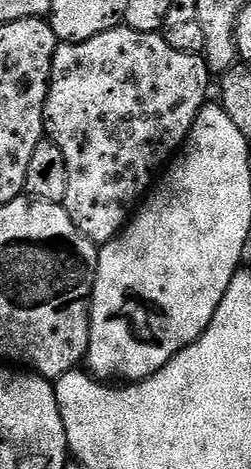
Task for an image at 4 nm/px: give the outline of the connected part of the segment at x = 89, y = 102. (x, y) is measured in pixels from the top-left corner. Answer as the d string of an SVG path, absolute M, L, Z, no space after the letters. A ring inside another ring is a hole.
M125 24L108 32L100 32L100 36L92 36L92 40L59 45L50 69L50 87L42 117L44 134L49 141L56 144L56 148L60 148L60 152L64 152L64 164L68 164L68 192L64 205L68 216L72 216L72 224L76 224L76 228L80 228L80 232L84 232L84 236L88 236L90 242L105 244L121 234L122 227L130 221L134 211L138 209L142 199L159 177L160 171L171 161L172 156L178 153L182 143L190 135L196 116L202 111L202 107L207 105L206 93L210 90L210 81L212 75L206 67L206 59L202 54L176 52L172 44L162 39L161 33L136 32Z

